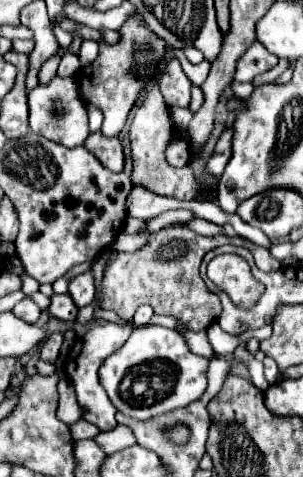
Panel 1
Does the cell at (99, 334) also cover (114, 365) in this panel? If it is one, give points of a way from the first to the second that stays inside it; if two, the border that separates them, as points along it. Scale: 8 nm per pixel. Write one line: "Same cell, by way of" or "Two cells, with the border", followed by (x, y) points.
Two cells, with the border (113, 405), (99, 382), (98, 371), (102, 363), (111, 354), (114, 354), (121, 346), (125, 345), (125, 342), (127, 342), (132, 334), (132, 330)

